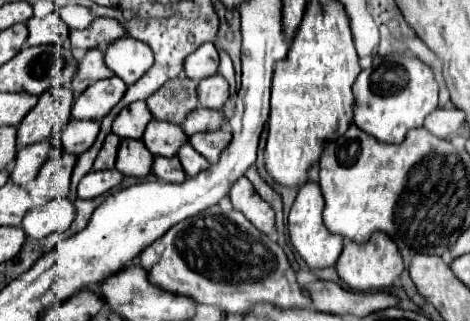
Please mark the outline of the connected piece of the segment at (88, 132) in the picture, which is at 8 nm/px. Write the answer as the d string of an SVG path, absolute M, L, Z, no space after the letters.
M69 120L61 130L63 150L69 154L81 154L95 142L99 132L99 122L95 120Z

